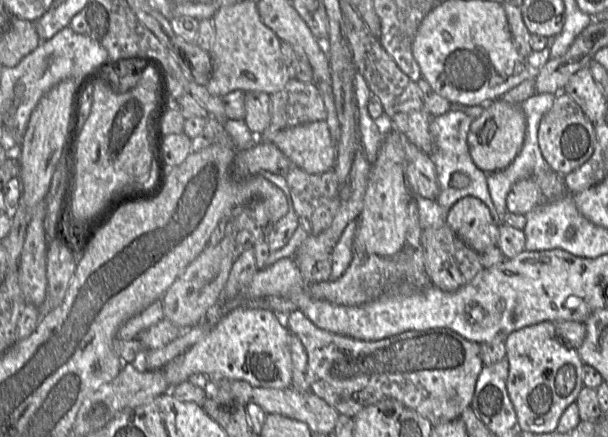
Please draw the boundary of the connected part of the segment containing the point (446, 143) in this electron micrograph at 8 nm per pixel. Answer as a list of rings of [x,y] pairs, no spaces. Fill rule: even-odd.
[[[450,110],[431,119],[429,130],[434,142],[434,151],[430,158],[436,167],[440,187],[436,202],[448,212],[460,199],[466,196],[473,196],[481,200],[488,207],[494,221],[497,224],[501,224],[502,217],[498,214],[488,190],[487,174],[476,166],[469,152],[467,136],[472,120],[470,116],[460,110]],[[455,172],[461,172],[469,178],[469,184],[465,188],[452,186],[451,179]]]

